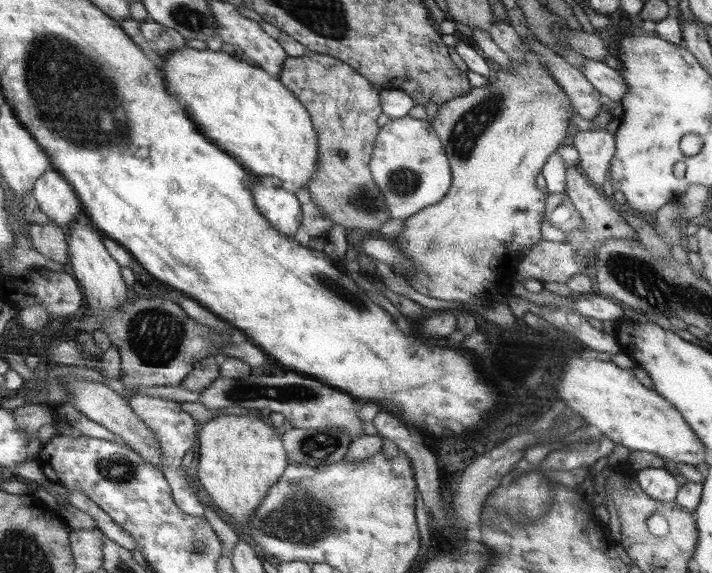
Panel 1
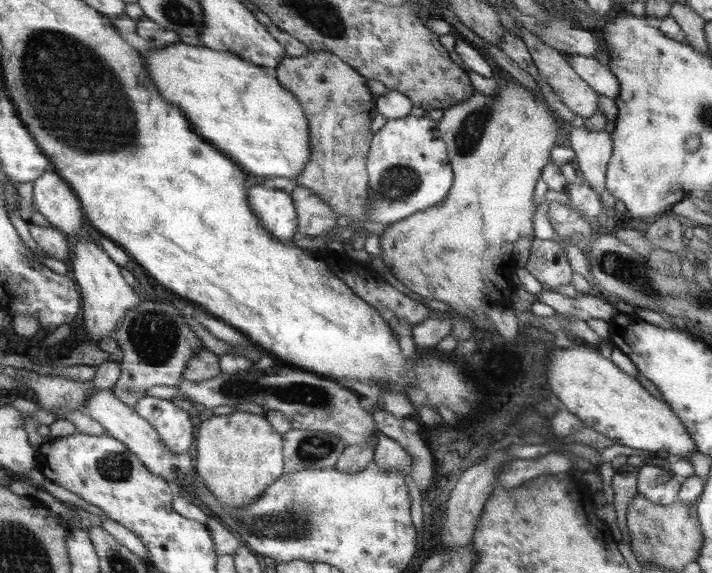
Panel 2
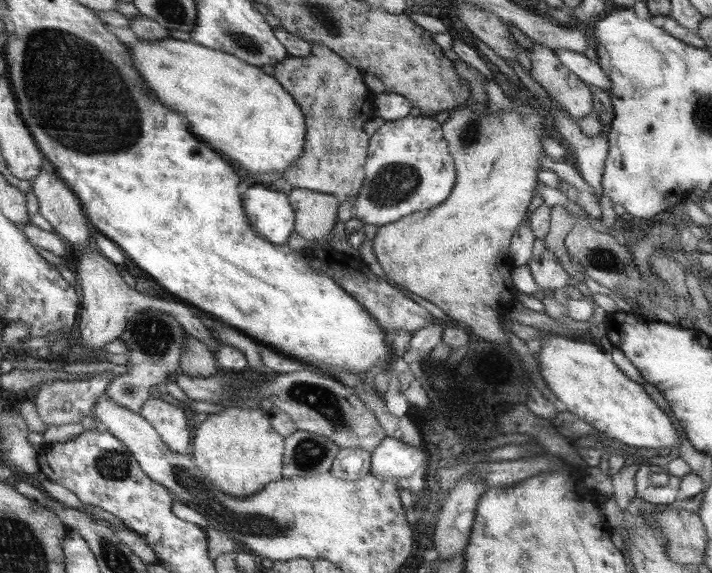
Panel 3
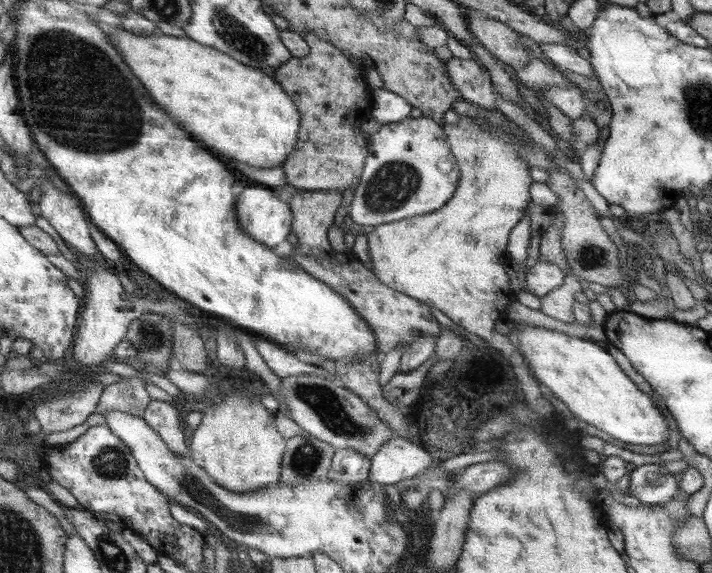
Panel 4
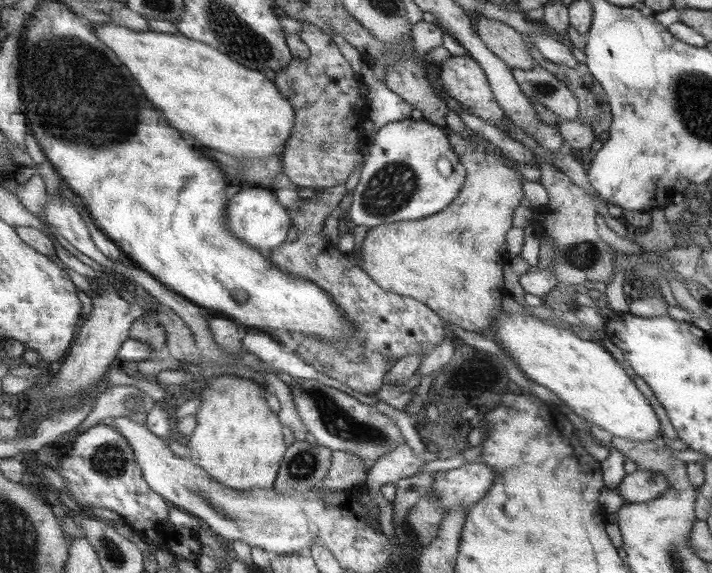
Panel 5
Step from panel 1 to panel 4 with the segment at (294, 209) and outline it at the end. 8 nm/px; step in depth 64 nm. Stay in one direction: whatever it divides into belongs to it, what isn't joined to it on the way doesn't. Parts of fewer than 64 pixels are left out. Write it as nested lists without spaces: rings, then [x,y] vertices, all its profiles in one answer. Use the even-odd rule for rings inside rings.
[[[259,184],[244,186],[241,196],[238,196],[238,223],[246,235],[265,244],[267,248],[274,249],[280,242],[284,242],[292,232],[293,211],[288,208],[288,203],[282,202],[274,190]]]

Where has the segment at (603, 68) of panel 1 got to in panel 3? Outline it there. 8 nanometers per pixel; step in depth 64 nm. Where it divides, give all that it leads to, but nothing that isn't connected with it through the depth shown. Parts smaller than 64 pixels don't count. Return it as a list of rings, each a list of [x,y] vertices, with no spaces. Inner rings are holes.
[[[558,48],[554,52],[557,53],[566,68],[569,68],[576,76],[581,77],[583,81],[588,82],[588,85],[598,86],[600,90],[607,93],[612,88],[612,81],[610,81],[608,74],[604,73],[601,65],[590,60],[584,53],[564,50],[564,48]]]

